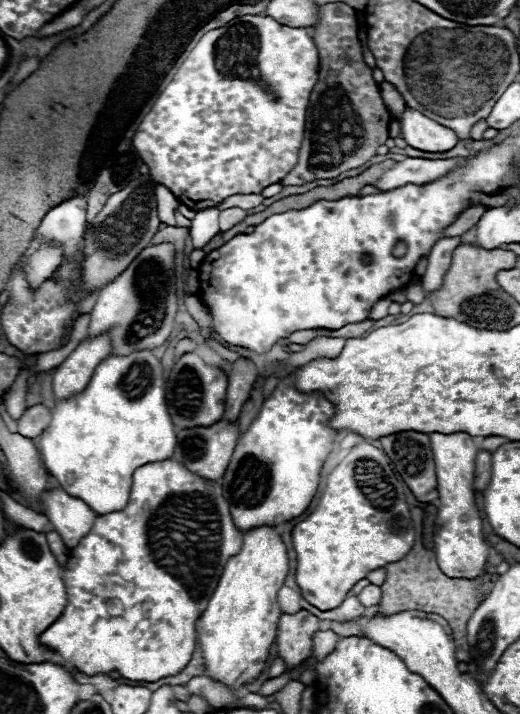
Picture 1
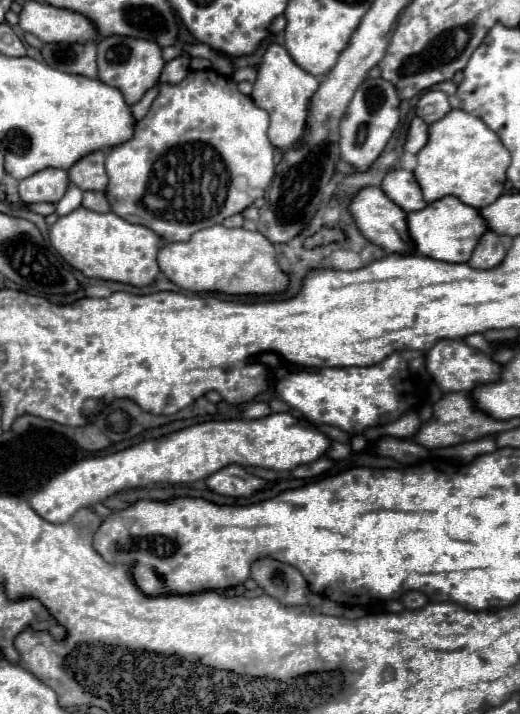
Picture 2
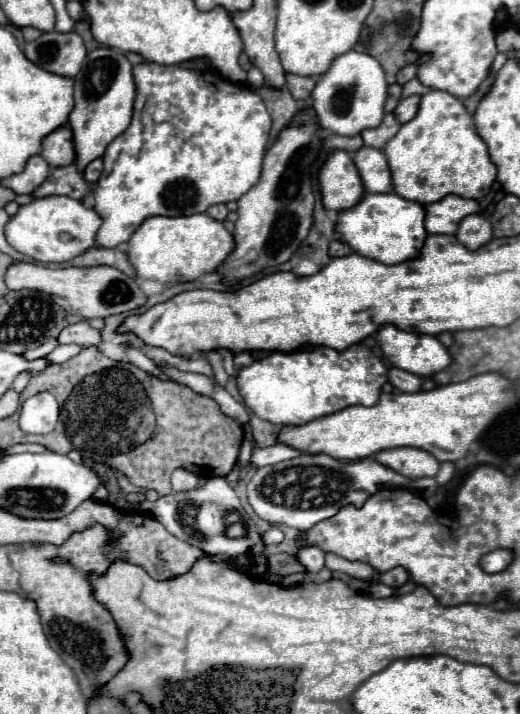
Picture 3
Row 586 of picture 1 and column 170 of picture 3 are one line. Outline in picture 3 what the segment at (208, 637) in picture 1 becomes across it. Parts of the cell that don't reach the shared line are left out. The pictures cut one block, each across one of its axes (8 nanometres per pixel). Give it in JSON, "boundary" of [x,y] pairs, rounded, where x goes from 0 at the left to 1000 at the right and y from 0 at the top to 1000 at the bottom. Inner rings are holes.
{"boundary":[[[400,300],[369,303],[288,303],[246,336],[246,364],[265,389],[304,395],[365,395],[400,381],[412,381],[446,353],[446,328],[427,311]]]}

